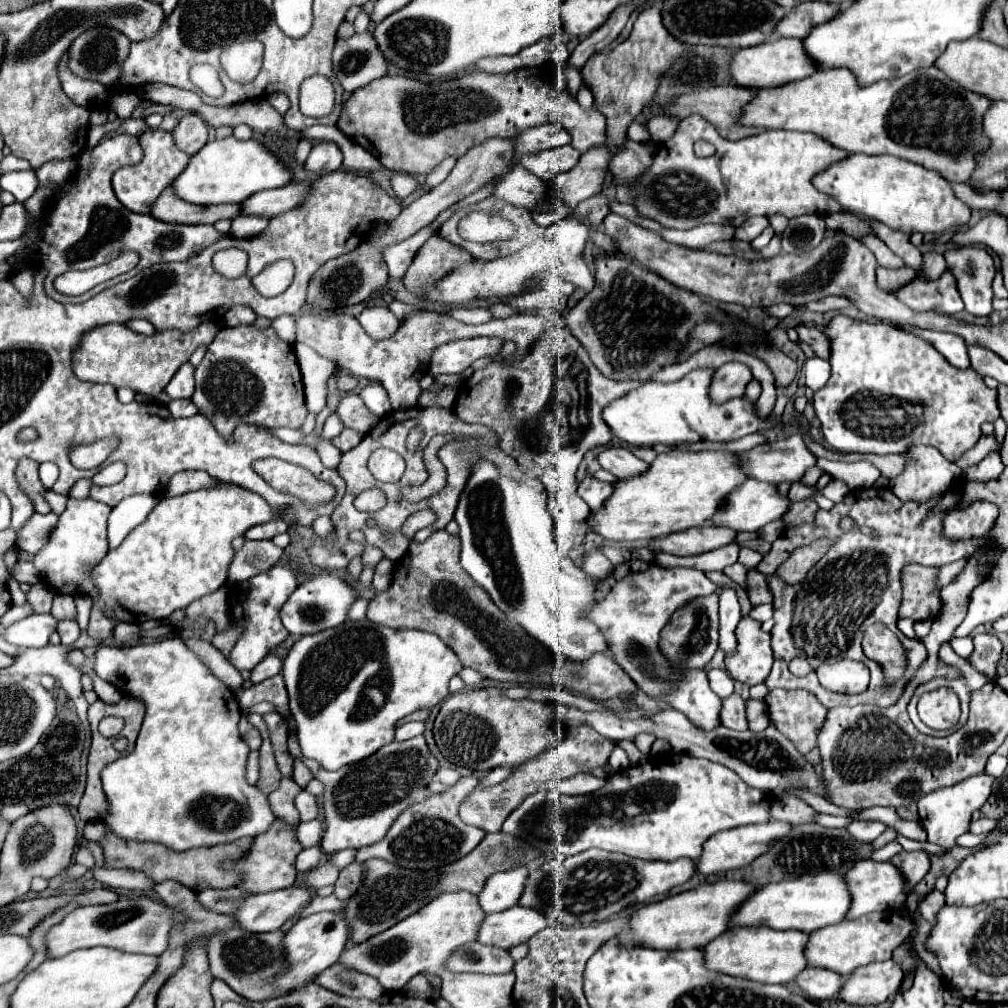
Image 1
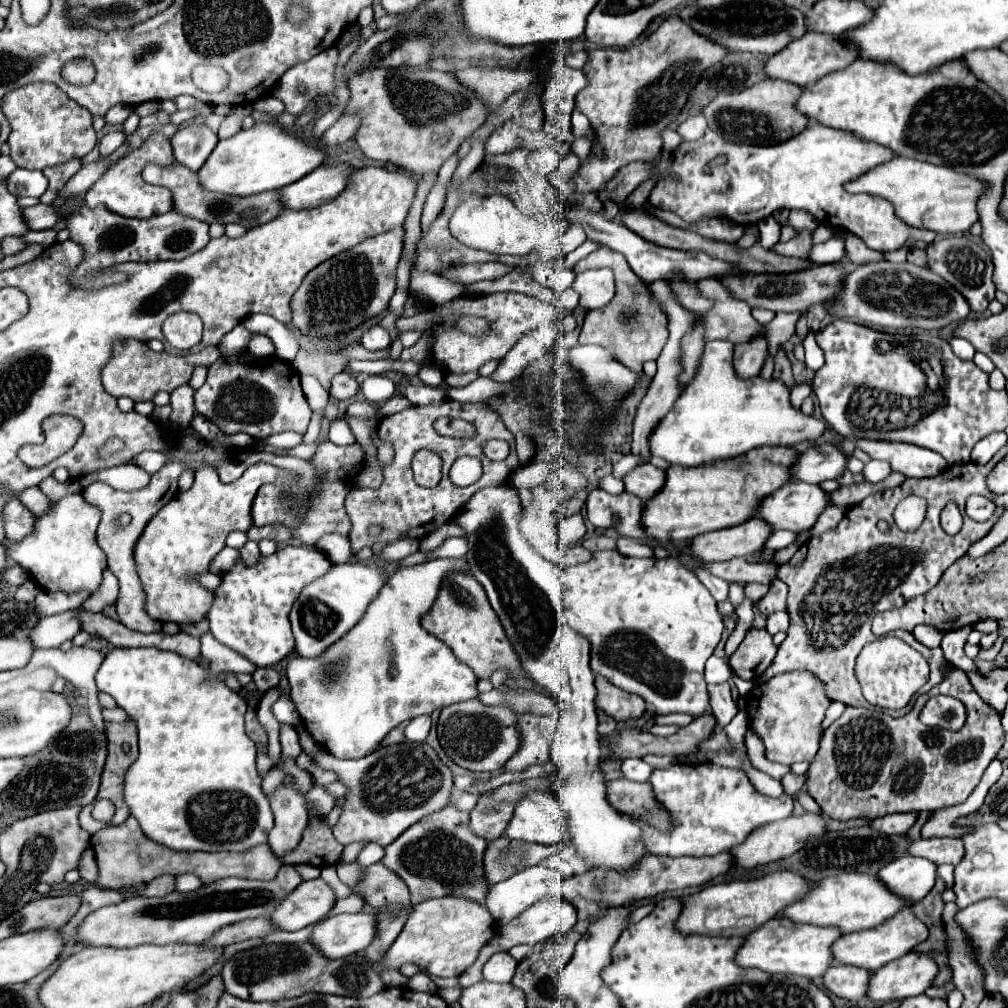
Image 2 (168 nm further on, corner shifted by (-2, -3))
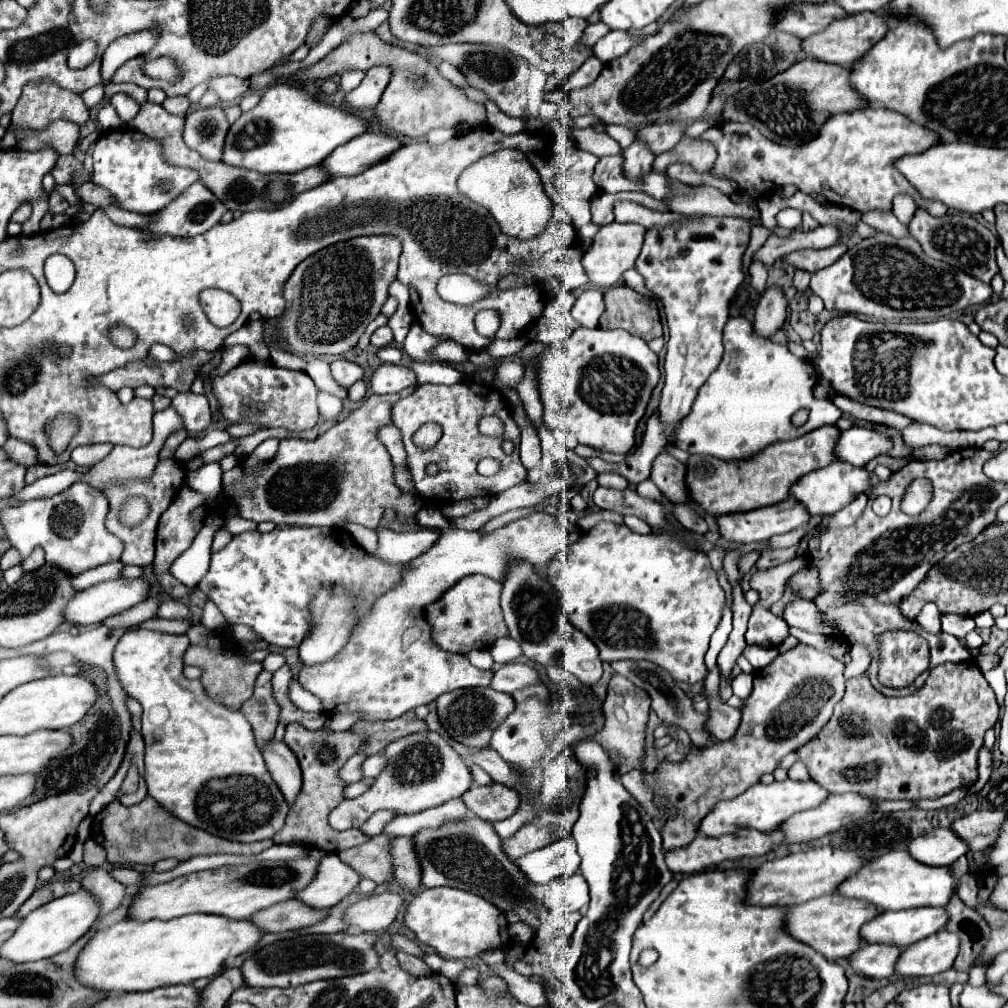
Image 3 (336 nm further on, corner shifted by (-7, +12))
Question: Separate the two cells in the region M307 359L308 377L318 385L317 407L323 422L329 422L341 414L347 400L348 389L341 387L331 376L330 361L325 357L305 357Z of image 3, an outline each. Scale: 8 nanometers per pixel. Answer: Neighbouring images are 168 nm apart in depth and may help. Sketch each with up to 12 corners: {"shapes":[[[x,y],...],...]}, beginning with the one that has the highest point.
{"shapes":[[[307,359],[305,371],[319,390],[346,401],[348,389],[331,376],[329,359]],[[319,390],[317,407],[323,422],[341,414],[345,401]]]}

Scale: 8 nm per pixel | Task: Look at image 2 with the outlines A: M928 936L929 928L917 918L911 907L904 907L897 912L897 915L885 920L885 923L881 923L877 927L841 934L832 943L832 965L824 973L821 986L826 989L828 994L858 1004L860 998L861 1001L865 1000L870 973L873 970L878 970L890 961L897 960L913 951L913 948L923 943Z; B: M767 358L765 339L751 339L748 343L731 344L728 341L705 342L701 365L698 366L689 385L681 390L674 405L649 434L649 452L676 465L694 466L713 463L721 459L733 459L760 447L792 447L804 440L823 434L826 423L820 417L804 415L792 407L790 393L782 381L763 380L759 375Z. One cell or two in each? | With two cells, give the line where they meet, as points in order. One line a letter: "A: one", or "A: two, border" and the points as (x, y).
A: two, border (832, 963), (855, 965), (870, 972)
B: two, border (734, 345), (732, 348), (732, 367), (734, 371), (746, 379), (758, 375)

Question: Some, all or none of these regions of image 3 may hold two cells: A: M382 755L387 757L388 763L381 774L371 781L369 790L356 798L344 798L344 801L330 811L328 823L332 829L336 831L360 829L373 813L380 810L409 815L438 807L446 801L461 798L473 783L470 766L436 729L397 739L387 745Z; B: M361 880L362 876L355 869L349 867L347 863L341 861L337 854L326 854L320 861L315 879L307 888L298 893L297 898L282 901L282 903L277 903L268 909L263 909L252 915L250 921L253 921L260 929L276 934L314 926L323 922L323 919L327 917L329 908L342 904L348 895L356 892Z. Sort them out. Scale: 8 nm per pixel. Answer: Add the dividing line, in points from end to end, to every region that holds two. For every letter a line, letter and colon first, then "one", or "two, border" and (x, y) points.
A: one
B: two, border (296, 898), (315, 908), (327, 909)

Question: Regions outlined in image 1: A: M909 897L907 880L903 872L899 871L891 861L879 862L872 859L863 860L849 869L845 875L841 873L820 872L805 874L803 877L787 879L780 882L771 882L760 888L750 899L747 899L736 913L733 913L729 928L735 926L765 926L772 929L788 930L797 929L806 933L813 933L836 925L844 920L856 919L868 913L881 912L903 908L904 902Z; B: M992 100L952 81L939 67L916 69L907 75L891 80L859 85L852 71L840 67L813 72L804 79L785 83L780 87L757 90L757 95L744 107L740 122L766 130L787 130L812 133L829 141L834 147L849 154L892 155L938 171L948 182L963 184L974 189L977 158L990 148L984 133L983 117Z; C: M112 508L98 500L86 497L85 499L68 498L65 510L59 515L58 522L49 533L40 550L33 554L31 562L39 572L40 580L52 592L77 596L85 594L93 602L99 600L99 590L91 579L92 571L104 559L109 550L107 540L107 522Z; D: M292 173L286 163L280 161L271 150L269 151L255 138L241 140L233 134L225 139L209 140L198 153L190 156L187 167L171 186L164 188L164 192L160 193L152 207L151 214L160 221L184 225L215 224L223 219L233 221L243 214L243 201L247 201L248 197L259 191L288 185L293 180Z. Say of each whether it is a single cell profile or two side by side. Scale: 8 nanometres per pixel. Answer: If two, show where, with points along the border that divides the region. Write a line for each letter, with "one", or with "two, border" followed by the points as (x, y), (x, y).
A: two, border (844, 875), (850, 894), (850, 907), (847, 910), (846, 919)
B: one
C: one
D: two, border (171, 186), (183, 200), (194, 204), (241, 204)

